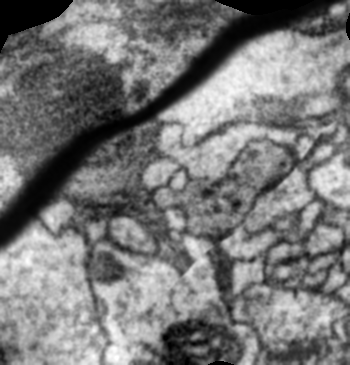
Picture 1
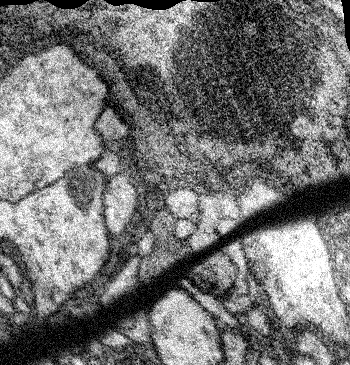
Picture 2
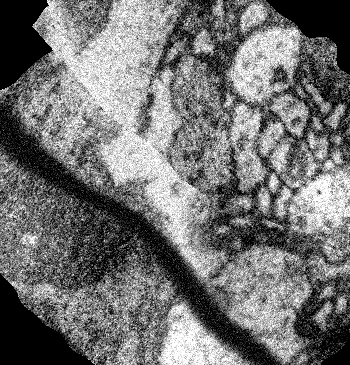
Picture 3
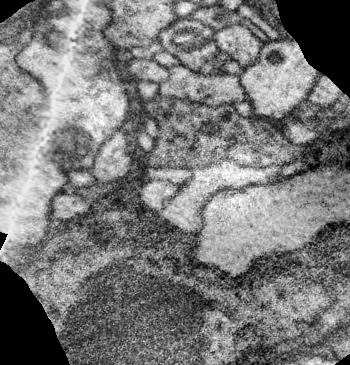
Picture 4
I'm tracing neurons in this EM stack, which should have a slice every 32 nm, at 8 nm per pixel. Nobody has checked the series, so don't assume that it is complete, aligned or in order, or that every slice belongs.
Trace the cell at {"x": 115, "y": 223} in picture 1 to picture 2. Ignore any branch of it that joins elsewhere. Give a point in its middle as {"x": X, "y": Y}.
{"x": 120, "y": 198}

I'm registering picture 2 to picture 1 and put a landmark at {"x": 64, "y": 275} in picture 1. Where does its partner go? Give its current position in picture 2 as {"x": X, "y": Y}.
{"x": 63, "y": 154}

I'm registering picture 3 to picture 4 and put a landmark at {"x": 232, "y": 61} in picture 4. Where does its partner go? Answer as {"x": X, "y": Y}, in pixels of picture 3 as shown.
{"x": 273, "y": 120}

